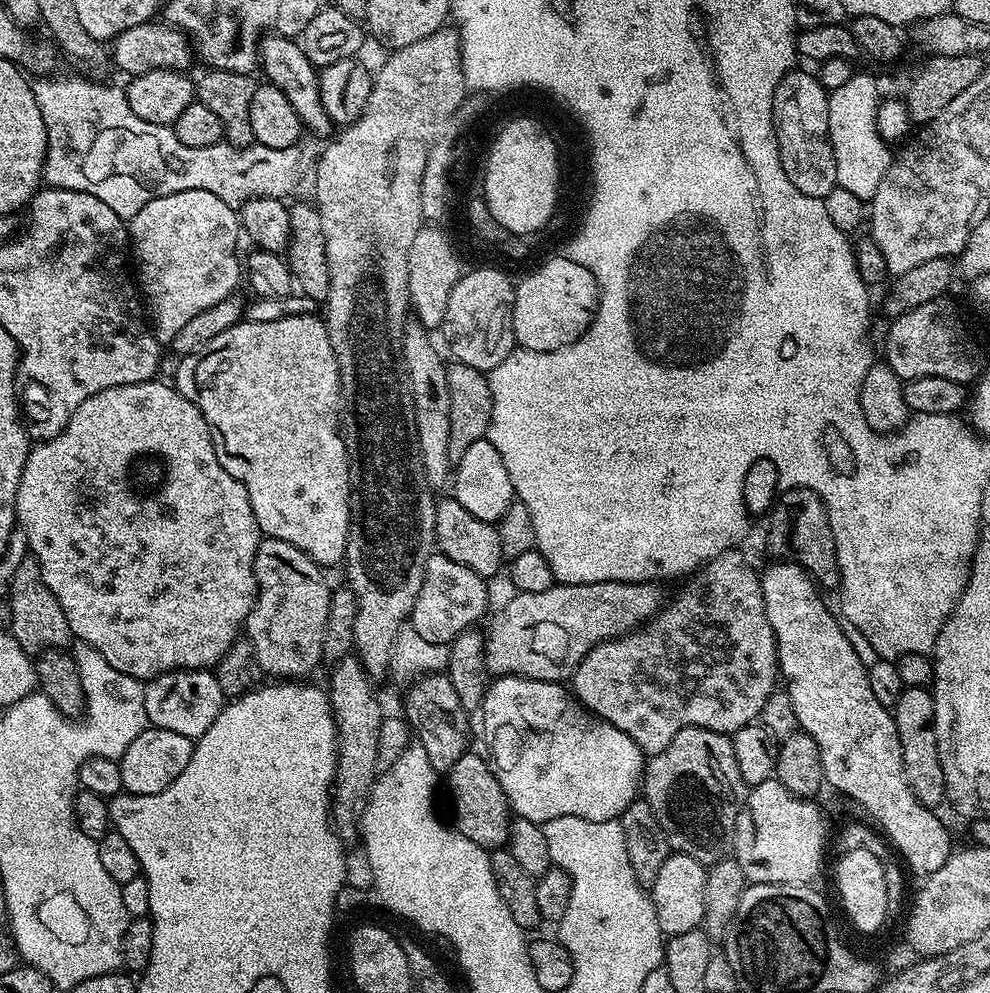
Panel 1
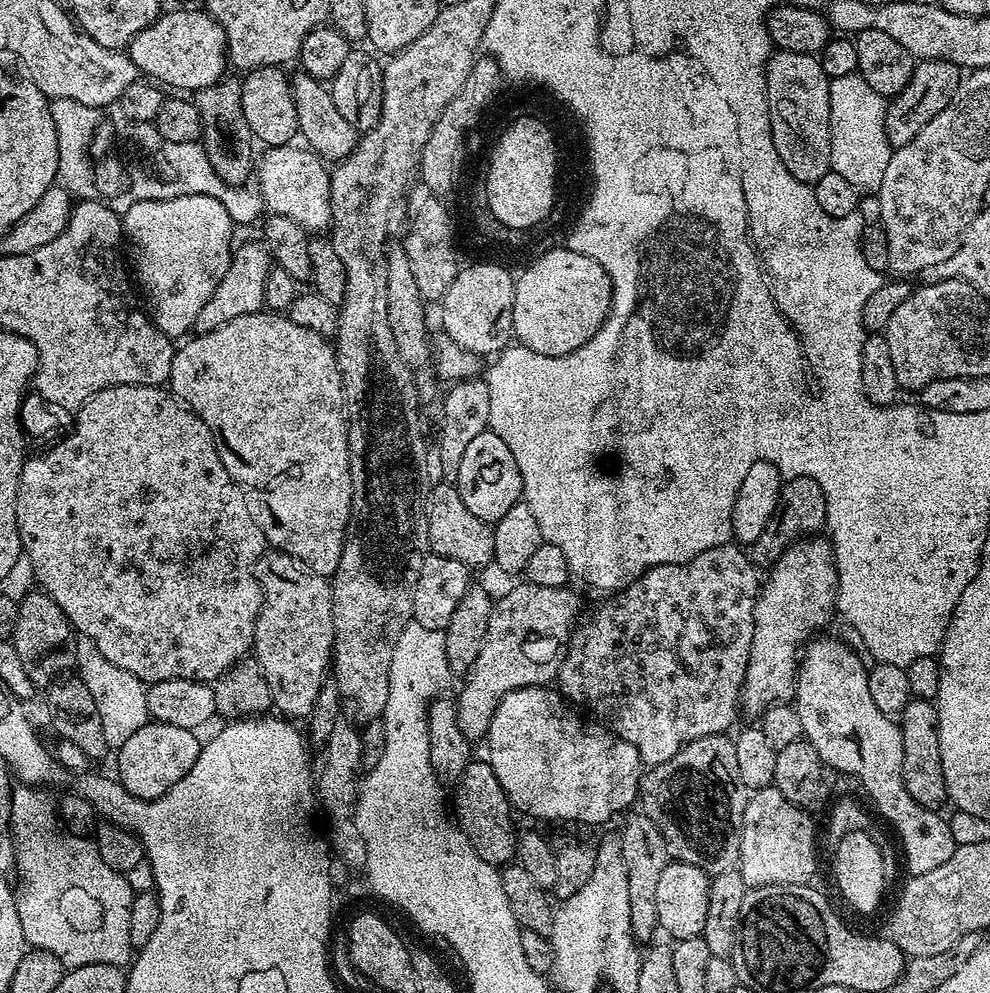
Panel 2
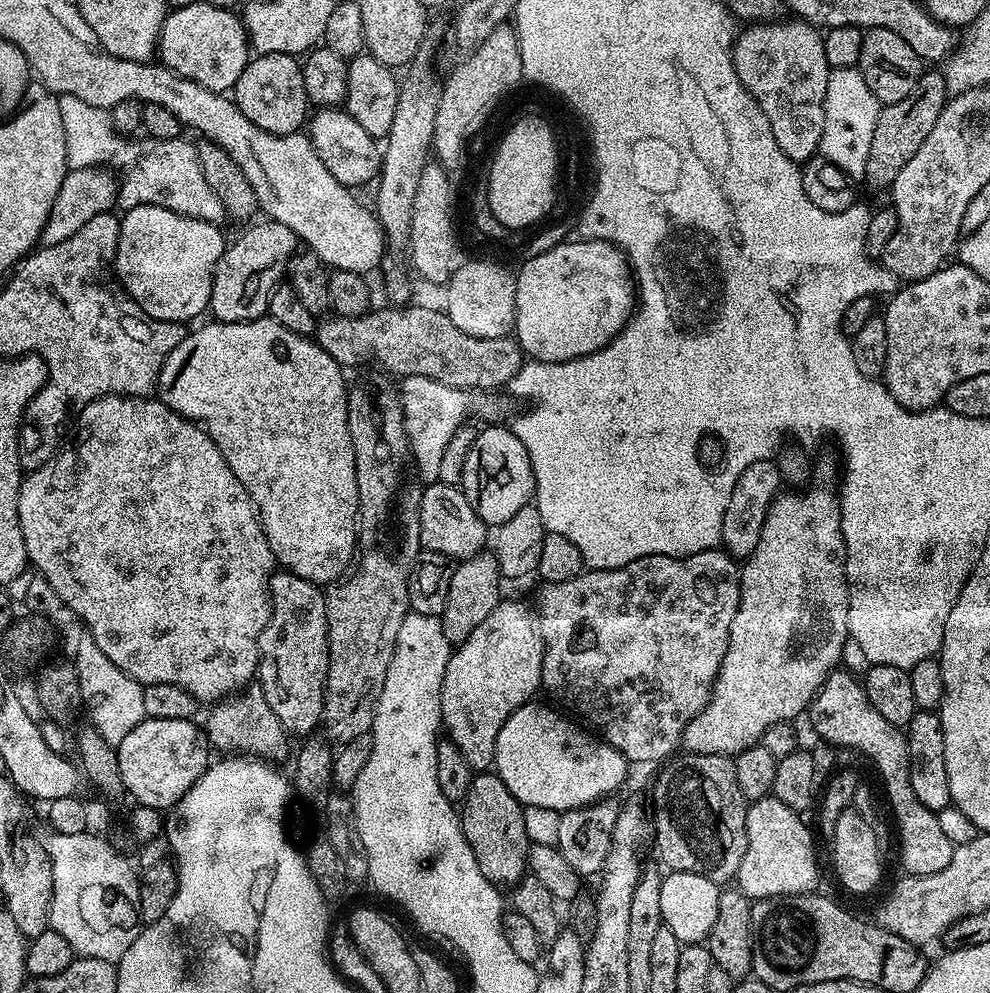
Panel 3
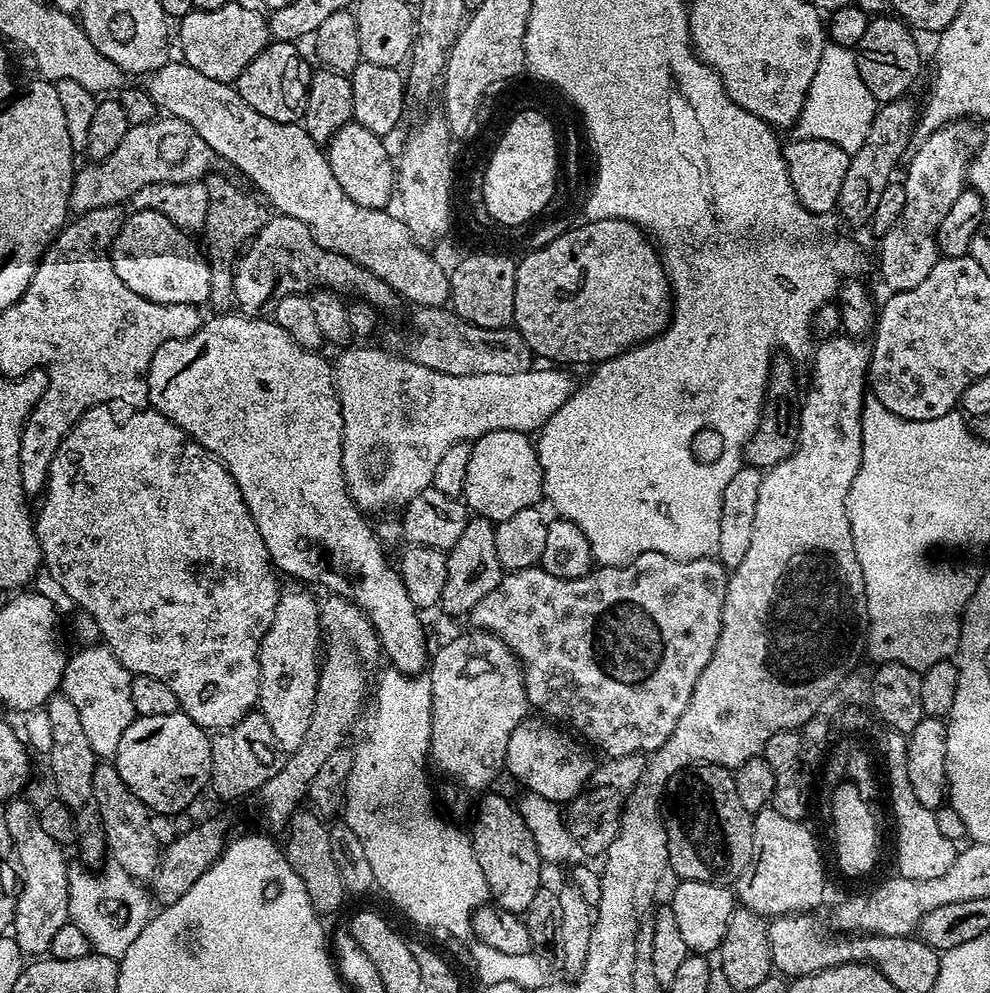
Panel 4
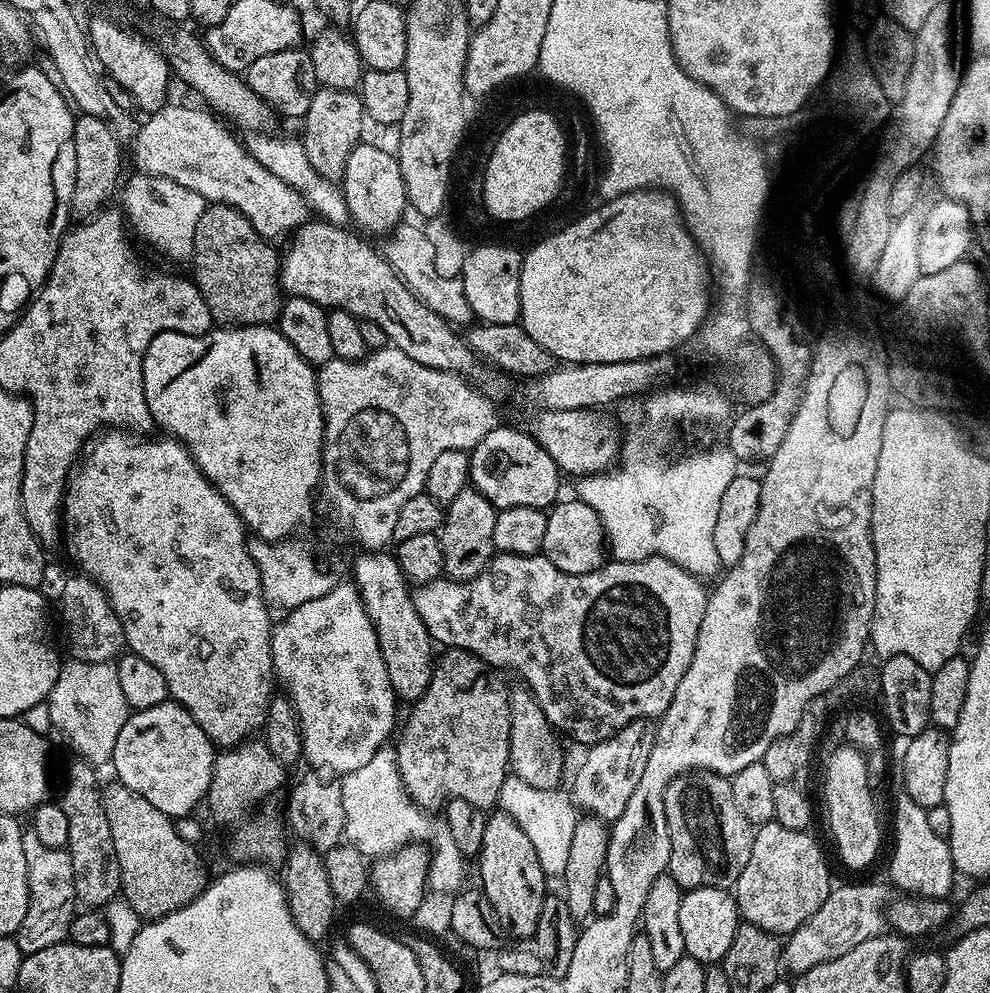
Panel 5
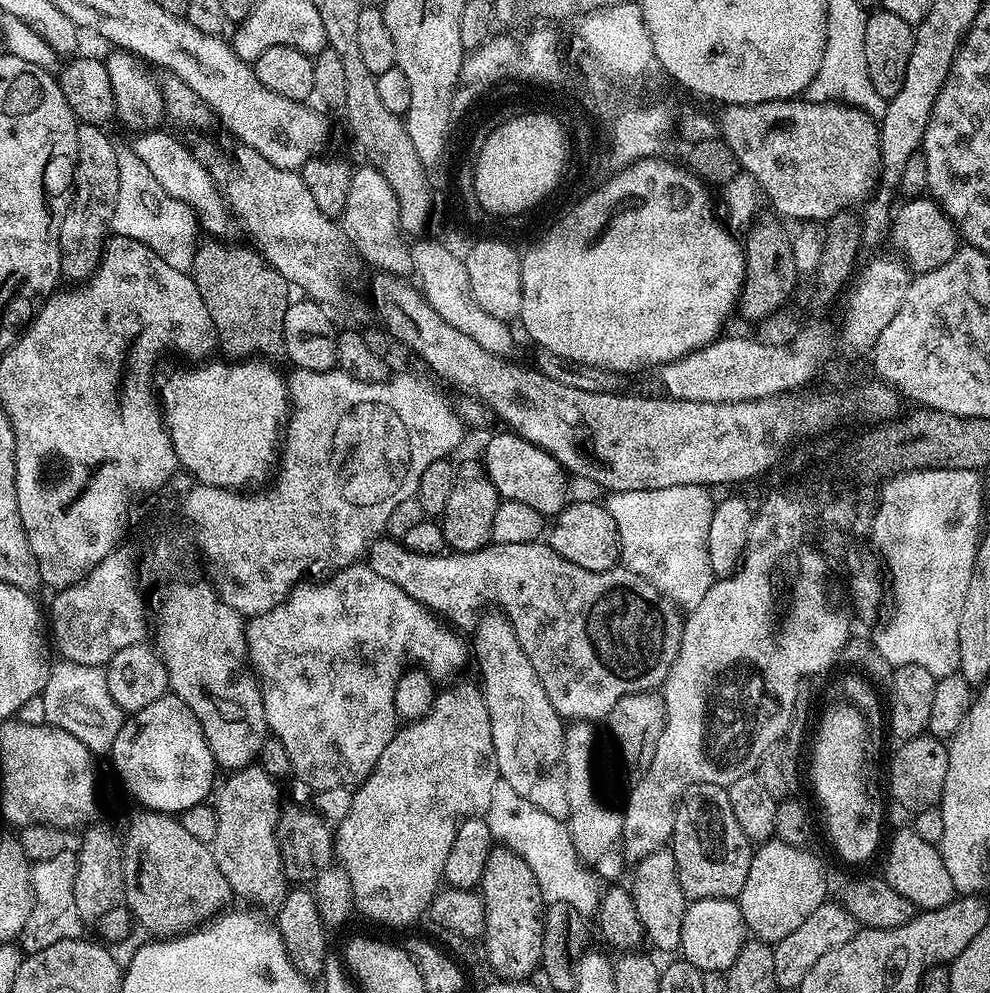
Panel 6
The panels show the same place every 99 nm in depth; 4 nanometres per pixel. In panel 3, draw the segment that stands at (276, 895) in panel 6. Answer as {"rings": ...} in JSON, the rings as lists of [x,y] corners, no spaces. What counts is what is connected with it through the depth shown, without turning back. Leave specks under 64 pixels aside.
{"rings":[[[259,682],[249,683],[248,687],[224,699],[215,701],[208,712],[208,721],[202,724],[206,739],[213,749],[220,754],[239,754],[254,756],[269,762],[289,759],[289,733],[284,731],[282,722],[278,722],[278,714],[270,710],[270,702],[266,702],[266,694]]]}

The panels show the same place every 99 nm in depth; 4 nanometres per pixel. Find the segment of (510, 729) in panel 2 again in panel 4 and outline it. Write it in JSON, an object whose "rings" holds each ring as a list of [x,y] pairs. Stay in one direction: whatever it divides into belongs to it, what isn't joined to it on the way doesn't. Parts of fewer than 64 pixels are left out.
{"rings":[[[525,718],[516,727],[514,734],[510,734],[510,746],[506,746],[504,759],[507,771],[509,773],[512,771],[513,778],[521,780],[527,791],[547,800],[557,802],[572,800],[584,789],[588,777],[594,771],[594,764],[588,761],[587,754],[575,744],[577,741],[567,731],[561,730],[547,719],[532,719]]]}

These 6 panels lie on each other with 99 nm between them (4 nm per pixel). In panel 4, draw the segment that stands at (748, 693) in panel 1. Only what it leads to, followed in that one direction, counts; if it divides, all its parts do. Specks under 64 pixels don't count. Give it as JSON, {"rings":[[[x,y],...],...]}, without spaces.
{"rings":[[[657,552],[636,556],[629,564],[619,564],[616,568],[600,566],[587,572],[582,578],[573,580],[554,578],[554,574],[546,574],[546,570],[539,566],[523,568],[517,572],[505,571],[501,575],[498,586],[494,586],[494,590],[490,590],[490,594],[486,594],[486,598],[482,598],[482,602],[478,602],[478,606],[472,608],[471,627],[494,634],[516,655],[516,659],[524,669],[528,703],[535,711],[536,708],[540,711],[537,713],[543,714],[557,725],[567,726],[577,737],[585,736],[594,747],[601,748],[605,752],[603,754],[605,757],[651,754],[659,750],[662,742],[666,742],[666,738],[674,732],[674,726],[678,724],[678,718],[682,718],[682,710],[686,710],[690,694],[694,692],[694,682],[698,682],[698,674],[702,674],[702,670],[706,670],[706,662],[710,662],[720,633],[720,615],[724,605],[725,587],[726,569],[719,560],[715,558],[675,560]]]}

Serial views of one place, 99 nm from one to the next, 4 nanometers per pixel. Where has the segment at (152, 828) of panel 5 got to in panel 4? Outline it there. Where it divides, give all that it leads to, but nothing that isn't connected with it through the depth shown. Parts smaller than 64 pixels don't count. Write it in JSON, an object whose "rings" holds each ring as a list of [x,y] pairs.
{"rings":[[[97,763],[94,770],[94,798],[98,798],[100,824],[104,827],[104,839],[108,842],[111,859],[135,880],[151,881],[156,867],[160,865],[162,845],[151,829],[151,815],[147,806],[133,794],[126,782],[122,782],[122,774],[118,774],[115,763]]]}

